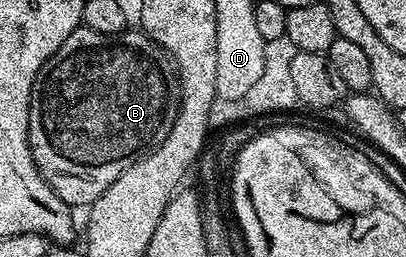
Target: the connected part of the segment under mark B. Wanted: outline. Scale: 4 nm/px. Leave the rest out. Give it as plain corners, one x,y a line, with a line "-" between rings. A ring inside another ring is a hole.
80,26
68,37
64,46
60,46
60,50
56,50
56,54
52,54
52,58
48,58
48,62
42,67
32,86
32,94
30,95
30,149
32,150
32,158
36,162
40,174
49,182
51,190
65,204
89,206
96,202
96,198
100,198
100,194
104,194
104,190
108,190
108,186
112,186
112,182
116,182
116,178
120,178
120,174
124,174
124,170
128,170
128,166
132,166
134,161
142,159
147,152
154,151
166,141
166,136
169,135
178,117
178,106
181,103
182,94
175,61
172,59
171,53
167,52
165,48
161,48
152,37
147,36
141,30
135,30
135,32
127,30
121,33
120,38
115,38

